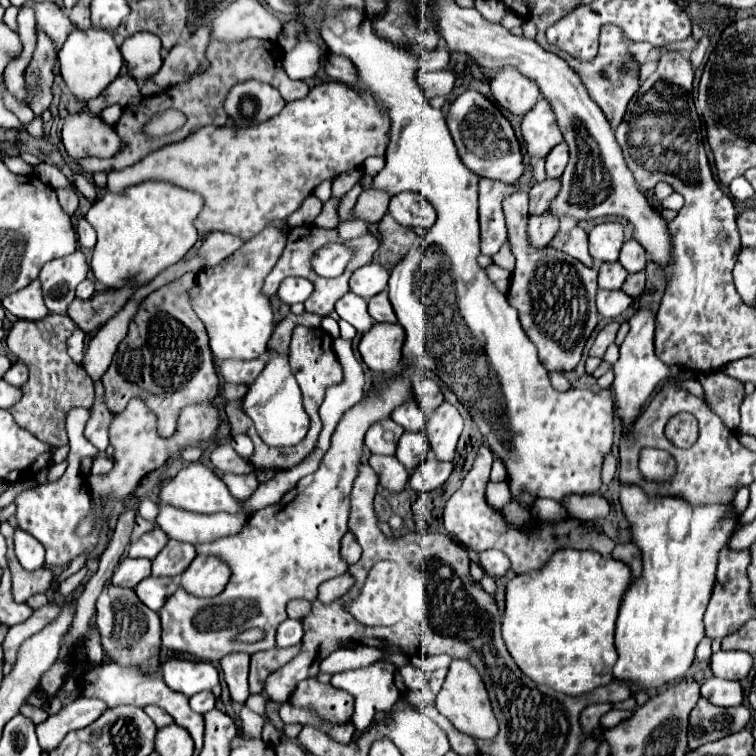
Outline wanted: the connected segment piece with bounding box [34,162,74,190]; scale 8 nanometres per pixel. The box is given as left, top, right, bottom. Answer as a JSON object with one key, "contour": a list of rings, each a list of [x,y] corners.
{"contour":[[[38,164],[36,168],[34,168],[36,172],[38,172],[38,176],[40,176],[40,180],[42,182],[46,182],[48,186],[52,186],[52,188],[72,188],[74,190],[74,184],[56,168],[56,166],[50,166],[50,164]]]}

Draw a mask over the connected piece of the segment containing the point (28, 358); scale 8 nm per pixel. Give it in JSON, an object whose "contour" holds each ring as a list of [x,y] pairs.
{"contour":[[[48,314],[42,320],[18,320],[8,332],[6,344],[12,354],[20,358],[30,370],[28,382],[22,386],[22,398],[10,408],[14,420],[34,434],[38,440],[60,448],[68,444],[66,416],[72,408],[91,408],[94,402],[94,382],[78,366],[66,350],[66,340],[76,330],[76,324],[66,314]]]}

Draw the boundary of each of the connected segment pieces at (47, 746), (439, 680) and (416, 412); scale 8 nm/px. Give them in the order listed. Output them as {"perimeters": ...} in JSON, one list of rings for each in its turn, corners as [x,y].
{"perimeters":[[[[86,696],[76,698],[72,704],[64,706],[58,714],[50,716],[48,720],[44,720],[36,726],[36,734],[38,734],[38,742],[40,742],[42,750],[48,752],[48,750],[56,748],[68,732],[86,728],[96,718],[100,718],[106,708],[108,706],[102,700],[86,698]]],[[[434,670],[432,674],[430,674],[430,688],[432,688],[432,692],[434,694],[438,694],[440,692],[440,688],[442,688],[442,684],[444,684],[444,678],[446,678],[446,674],[448,674],[448,670]]],[[[410,398],[404,404],[400,404],[392,416],[390,416],[396,424],[400,424],[404,430],[410,432],[422,432],[424,424],[426,424],[426,416],[424,412],[420,412],[420,408],[416,408],[416,400]]]]}

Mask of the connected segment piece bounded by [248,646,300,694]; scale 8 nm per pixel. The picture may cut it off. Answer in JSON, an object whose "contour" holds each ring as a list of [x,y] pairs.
{"contour":[[[300,646],[292,648],[272,648],[264,652],[256,652],[250,656],[250,692],[262,692],[264,682],[270,676],[270,672],[276,672],[286,662],[290,662],[298,654]]]}

